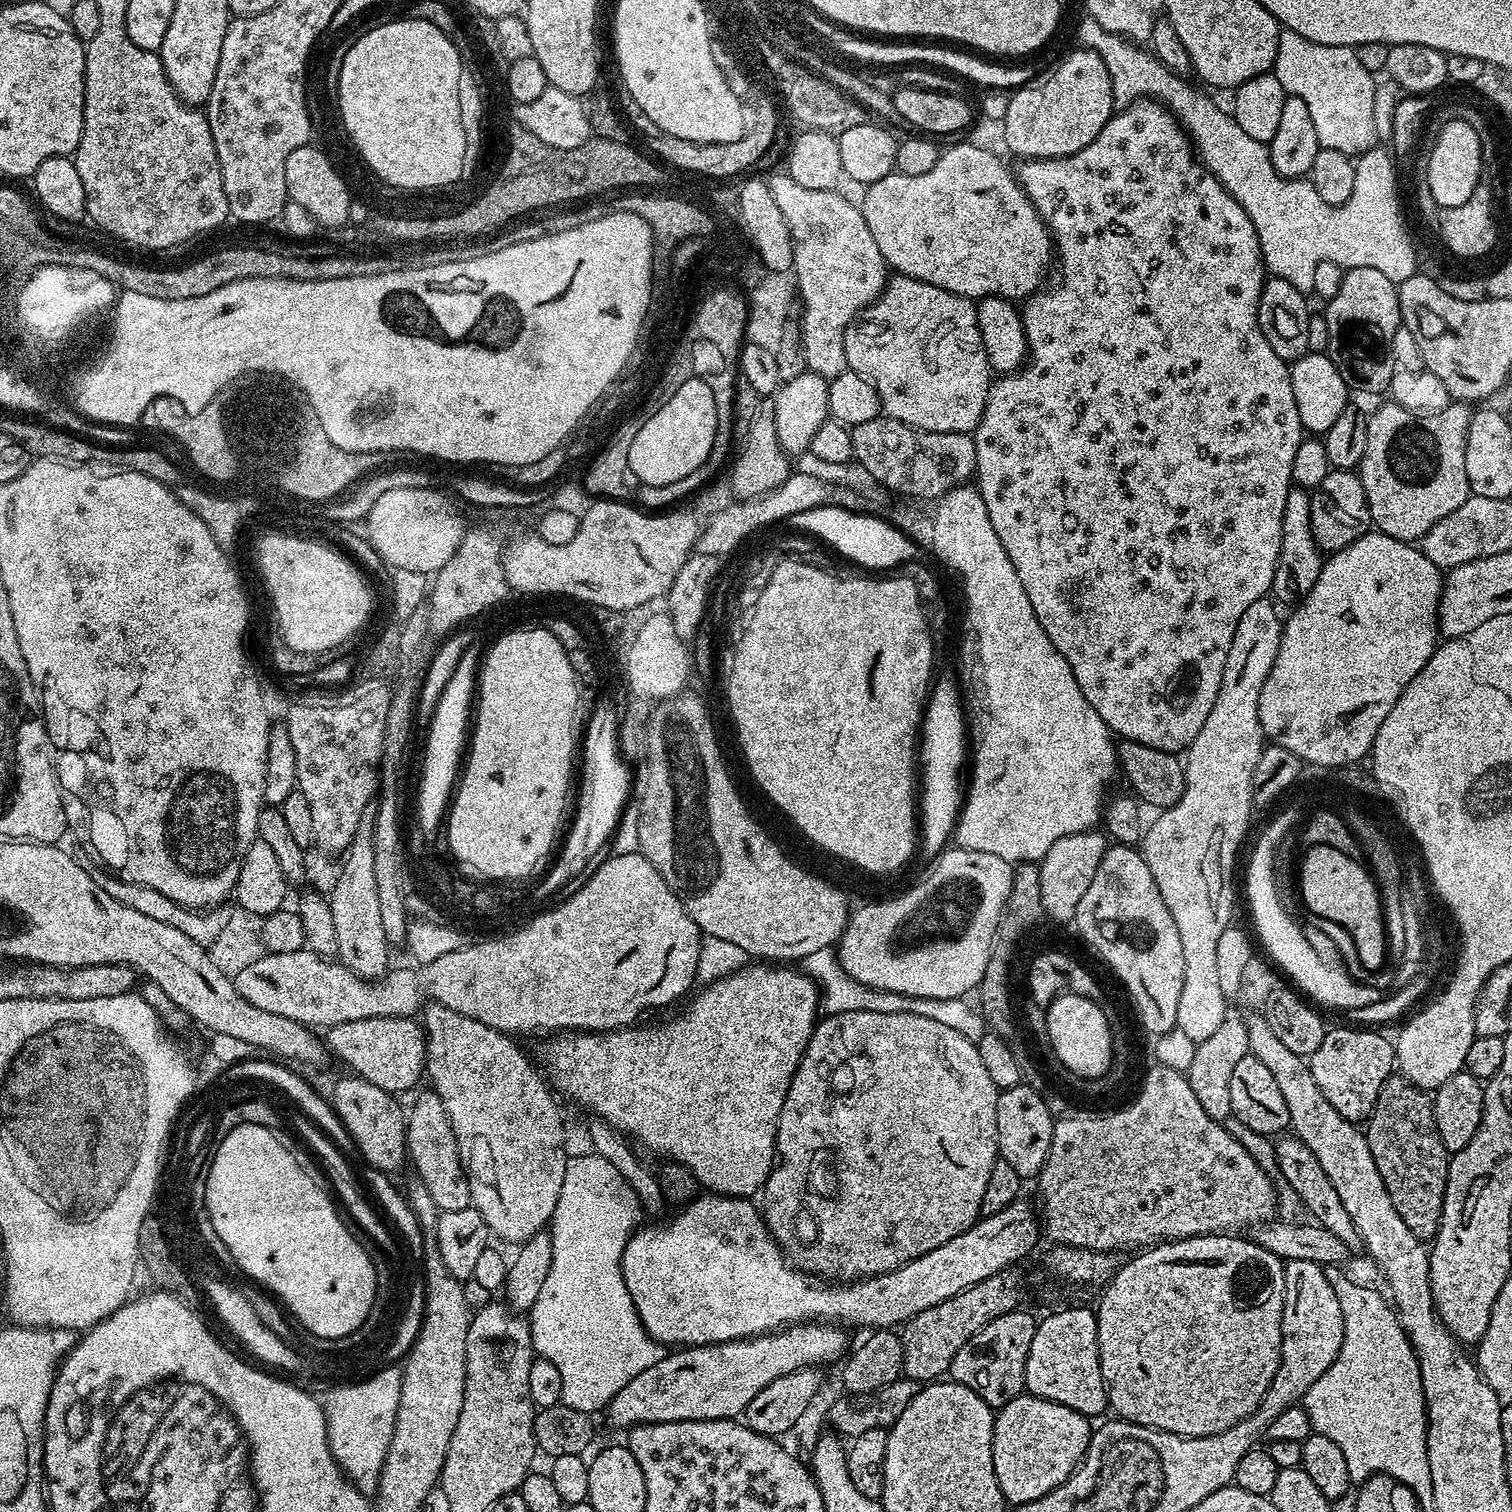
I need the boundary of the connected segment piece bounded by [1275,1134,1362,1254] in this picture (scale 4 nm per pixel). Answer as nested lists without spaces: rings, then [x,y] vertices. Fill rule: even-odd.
[[[1292,1134],[1280,1139],[1275,1141],[1277,1142],[1276,1164],[1280,1167],[1285,1182],[1296,1191],[1297,1198],[1304,1203],[1305,1210],[1312,1215],[1309,1217],[1326,1230],[1330,1230],[1330,1234],[1342,1238],[1342,1242],[1346,1242],[1349,1253],[1356,1254],[1356,1251],[1359,1253],[1362,1245],[1354,1222],[1350,1222],[1350,1214],[1346,1214],[1346,1206],[1342,1206],[1342,1198],[1338,1198],[1338,1190],[1334,1190],[1330,1178],[1326,1178],[1326,1170],[1322,1170],[1318,1158],[1314,1158],[1310,1146],[1306,1146]],[[1284,1138],[1285,1140],[1280,1140]]]

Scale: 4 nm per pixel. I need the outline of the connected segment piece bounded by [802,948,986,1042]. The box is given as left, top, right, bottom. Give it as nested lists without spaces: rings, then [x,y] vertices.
[[[832,948],[818,950],[806,957],[802,962],[802,971],[811,980],[815,980],[825,1013],[853,1012],[854,1010],[870,1010],[878,1014],[909,1012],[922,1014],[922,1018],[931,1018],[934,1022],[942,1022],[942,1026],[950,1026],[950,1030],[958,1030],[958,1034],[962,1034],[962,1038],[967,1040],[975,1042],[984,1037],[986,1031],[984,1016],[979,1010],[967,1006],[961,998],[946,998],[945,1000],[914,998],[871,988],[850,978],[850,974],[846,974],[846,970],[840,964],[839,955]]]

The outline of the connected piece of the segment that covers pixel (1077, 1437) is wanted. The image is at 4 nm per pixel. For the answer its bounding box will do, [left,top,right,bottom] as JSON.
[992,1394,1094,1506]

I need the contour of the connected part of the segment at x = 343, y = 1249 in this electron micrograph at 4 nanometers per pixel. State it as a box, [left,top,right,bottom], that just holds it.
[210,1124,378,1340]

